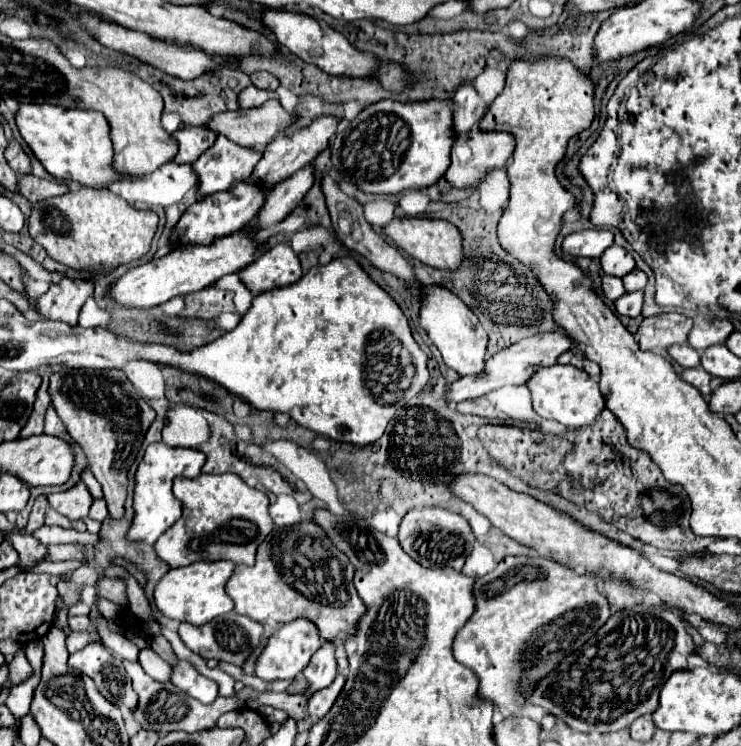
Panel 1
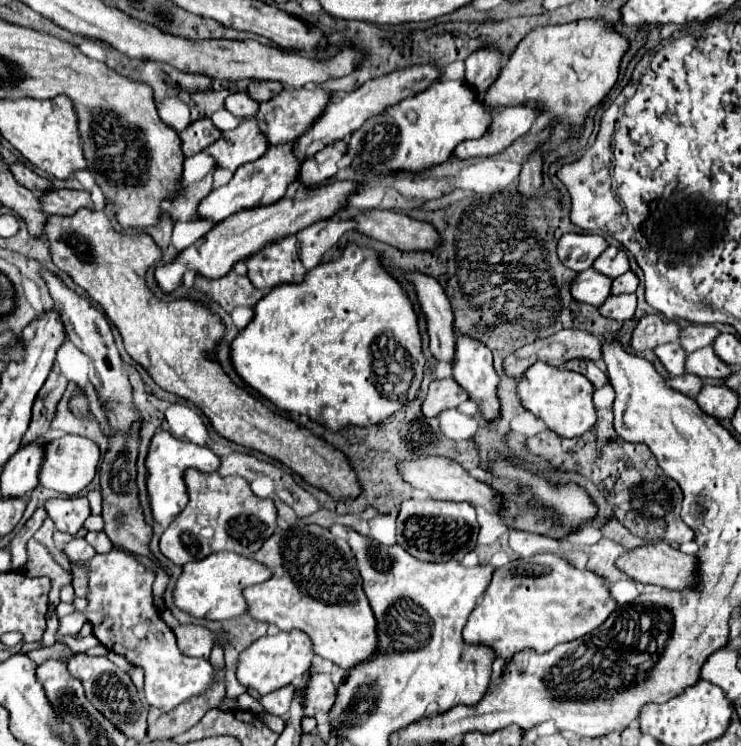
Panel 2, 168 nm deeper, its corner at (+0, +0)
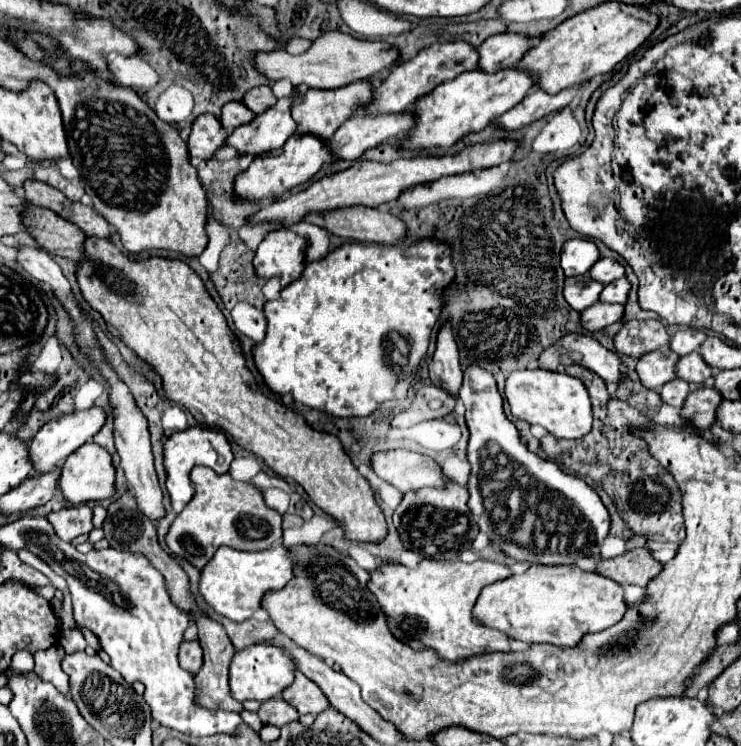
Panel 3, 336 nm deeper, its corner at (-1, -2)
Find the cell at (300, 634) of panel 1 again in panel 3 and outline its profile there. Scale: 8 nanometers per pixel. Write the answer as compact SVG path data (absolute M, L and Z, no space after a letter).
M250 645L242 651L238 651L232 657L230 663L230 691L236 701L246 701L246 699L258 699L258 701L268 701L272 697L278 697L294 679L294 673L298 671L294 659L280 647L274 645Z

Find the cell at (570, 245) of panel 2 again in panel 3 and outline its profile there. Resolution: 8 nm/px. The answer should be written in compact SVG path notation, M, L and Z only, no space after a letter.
M568 239L562 247L560 255L560 265L564 269L566 277L574 275L584 275L590 271L590 267L600 259L598 247L590 239Z

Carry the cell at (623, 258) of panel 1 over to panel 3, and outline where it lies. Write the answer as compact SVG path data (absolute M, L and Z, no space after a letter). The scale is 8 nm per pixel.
M600 259L600 261L592 267L590 277L606 285L606 283L612 283L612 281L624 277L624 273L626 273L626 271L624 271L624 265L618 263L616 259Z

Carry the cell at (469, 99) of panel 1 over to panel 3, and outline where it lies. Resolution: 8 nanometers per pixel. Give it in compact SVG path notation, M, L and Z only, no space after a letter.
M500 33L488 37L478 47L478 67L482 71L502 71L508 67L516 67L522 55L530 49L528 37L516 33Z

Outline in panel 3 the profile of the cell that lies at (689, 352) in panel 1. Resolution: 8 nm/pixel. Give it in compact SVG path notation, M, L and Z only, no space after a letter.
M656 349L638 359L636 371L648 389L656 389L658 385L662 387L664 383L676 379L678 359L680 355L676 355L672 349Z

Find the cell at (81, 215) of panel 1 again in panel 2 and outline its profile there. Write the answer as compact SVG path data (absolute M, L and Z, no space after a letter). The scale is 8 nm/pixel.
M79 209L73 217L49 217L45 229L47 229L47 243L51 249L53 263L63 273L67 273L79 287L83 287L95 303L99 303L103 307L109 321L119 329L123 343L125 343L125 351L129 353L129 357L135 363L139 363L159 387L163 387L165 391L173 393L173 395L183 397L185 401L189 401L197 409L201 409L203 415L211 421L213 429L221 437L225 437L237 445L243 445L247 449L259 451L271 459L281 461L293 473L301 475L301 479L305 483L327 491L335 501L339 501L343 497L355 499L361 493L357 473L353 471L347 457L339 449L329 445L325 439L313 435L309 429L299 427L291 419L285 419L285 417L273 413L267 405L263 405L263 403L259 405L259 399L255 399L245 389L237 387L229 379L229 375L223 371L223 367L219 363L213 363L213 359L209 359L209 355L217 349L217 345L221 343L221 339L225 335L225 325L221 323L219 315L209 311L209 307L203 305L201 301L193 301L187 297L173 299L173 301L155 299L153 291L145 283L145 277L147 277L147 271L161 261L163 253L147 233L137 233L137 235L117 233L117 231L113 231L105 211L89 211L89 209Z

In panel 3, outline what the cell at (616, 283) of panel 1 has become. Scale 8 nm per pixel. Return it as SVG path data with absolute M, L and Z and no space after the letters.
M590 275L568 277L564 283L564 299L576 311L584 311L600 299L604 285L600 281L592 281Z

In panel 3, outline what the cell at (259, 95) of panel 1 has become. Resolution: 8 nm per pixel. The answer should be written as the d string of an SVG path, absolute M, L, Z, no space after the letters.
M242 101L226 103L222 107L222 125L224 127L240 127L244 123L250 123L252 119L254 119L254 113Z

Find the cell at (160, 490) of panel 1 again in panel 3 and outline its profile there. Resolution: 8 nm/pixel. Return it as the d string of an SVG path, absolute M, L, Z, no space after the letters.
M190 427L188 431L172 433L164 443L164 469L168 473L166 489L170 493L170 503L172 503L174 513L182 511L184 505L194 495L194 487L190 485L190 469L194 465L210 467L216 473L226 473L232 459L234 457L232 457L230 443L222 431L214 431L214 429L206 429L206 427Z

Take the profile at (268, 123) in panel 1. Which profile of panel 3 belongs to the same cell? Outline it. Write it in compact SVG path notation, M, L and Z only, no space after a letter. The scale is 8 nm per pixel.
M356 81L340 89L306 89L304 95L300 89L292 93L292 119L296 121L296 135L316 135L318 139L330 139L334 131L356 113L362 103L368 103L372 97L372 87L366 81Z

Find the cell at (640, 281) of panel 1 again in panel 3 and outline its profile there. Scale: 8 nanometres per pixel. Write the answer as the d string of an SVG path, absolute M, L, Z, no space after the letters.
M618 279L616 283L608 283L600 295L600 301L604 303L626 303L628 299L628 291L630 291L630 283L628 279Z

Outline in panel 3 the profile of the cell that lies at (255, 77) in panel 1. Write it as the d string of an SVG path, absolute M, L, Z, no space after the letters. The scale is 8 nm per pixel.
M260 85L260 87L254 87L250 89L246 95L244 95L244 105L254 111L254 113L264 113L266 109L270 109L274 103L276 103L276 97L270 89L270 85Z

